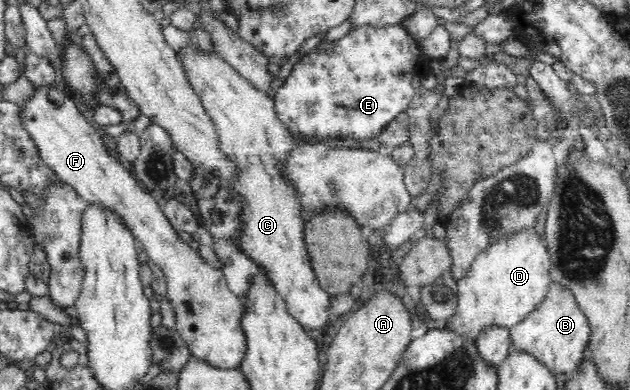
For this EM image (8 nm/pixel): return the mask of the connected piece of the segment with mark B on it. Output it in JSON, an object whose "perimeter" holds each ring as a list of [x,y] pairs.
{"perimeter":[[[552,282],[545,299],[520,322],[511,328],[511,345],[533,353],[552,369],[554,374],[574,374],[585,359],[591,341],[591,324],[587,314],[581,310],[573,291],[561,282]]]}

